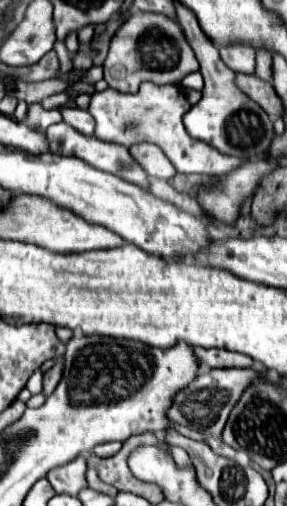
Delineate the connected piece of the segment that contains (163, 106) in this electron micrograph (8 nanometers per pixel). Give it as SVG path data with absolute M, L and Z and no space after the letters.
M141 84L137 94L121 94L107 88L103 92L91 94L89 114L95 118L95 136L105 142L117 142L121 146L133 146L141 142L157 144L165 156L171 160L177 172L181 174L207 174L207 176L225 176L247 164L251 158L237 158L221 154L217 148L195 140L183 128L183 114L191 108L185 98L185 92L179 86L157 86Z

